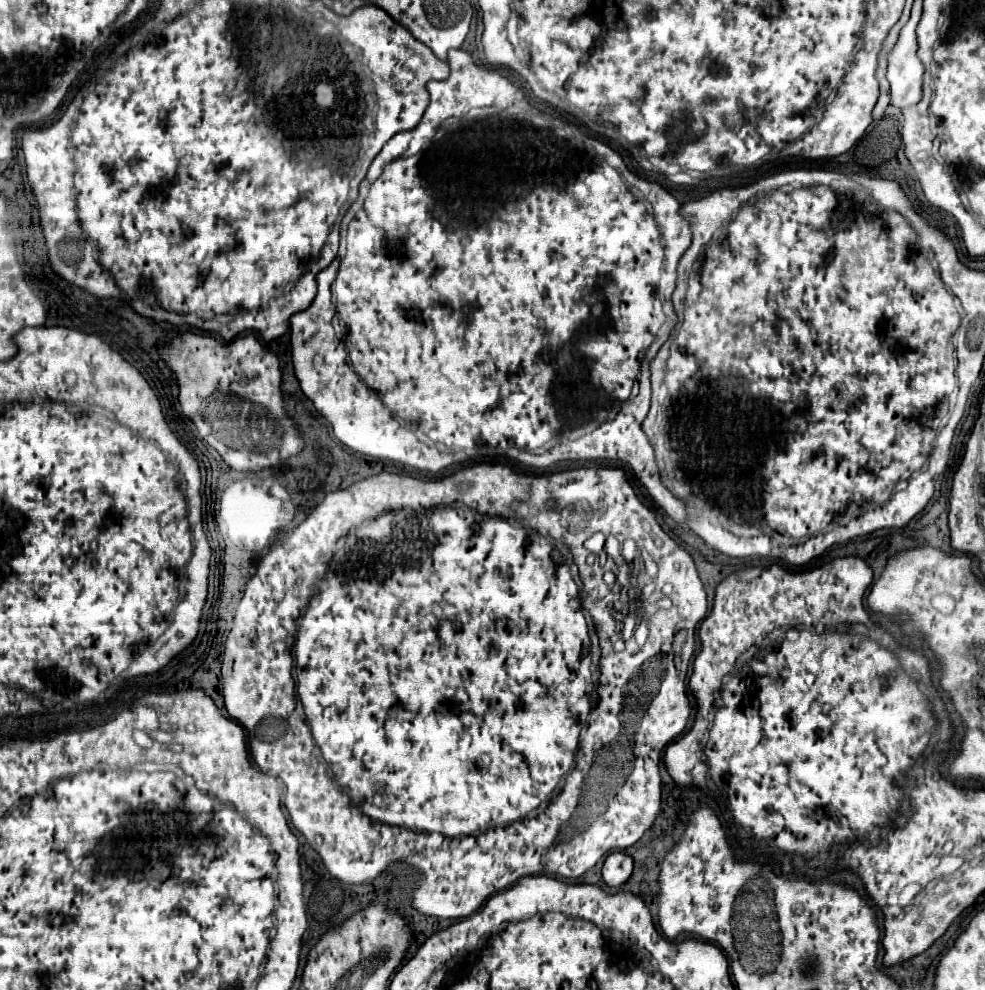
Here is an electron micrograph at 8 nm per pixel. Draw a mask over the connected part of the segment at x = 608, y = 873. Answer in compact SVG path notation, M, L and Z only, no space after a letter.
M612 852L604 866L602 866L602 878L610 888L620 888L632 874L632 858L624 852Z

